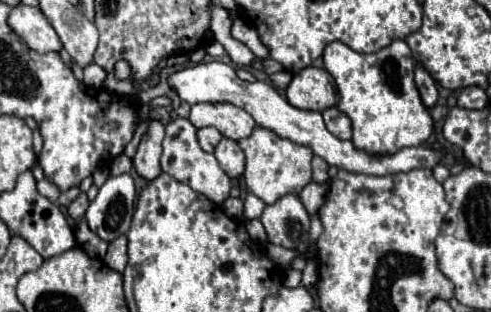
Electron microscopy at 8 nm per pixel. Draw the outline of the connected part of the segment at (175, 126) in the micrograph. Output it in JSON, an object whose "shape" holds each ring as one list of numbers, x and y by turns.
{"shape":[[176,118,166,126,166,138,162,142,162,172,170,174,172,178,188,184,192,190,204,194,206,198,210,198,216,204,222,204,228,194,230,194,230,178,226,176,226,172,220,168,218,160,214,158,214,154,208,154,200,148,198,138,196,138,196,128,184,120,184,118]]}

